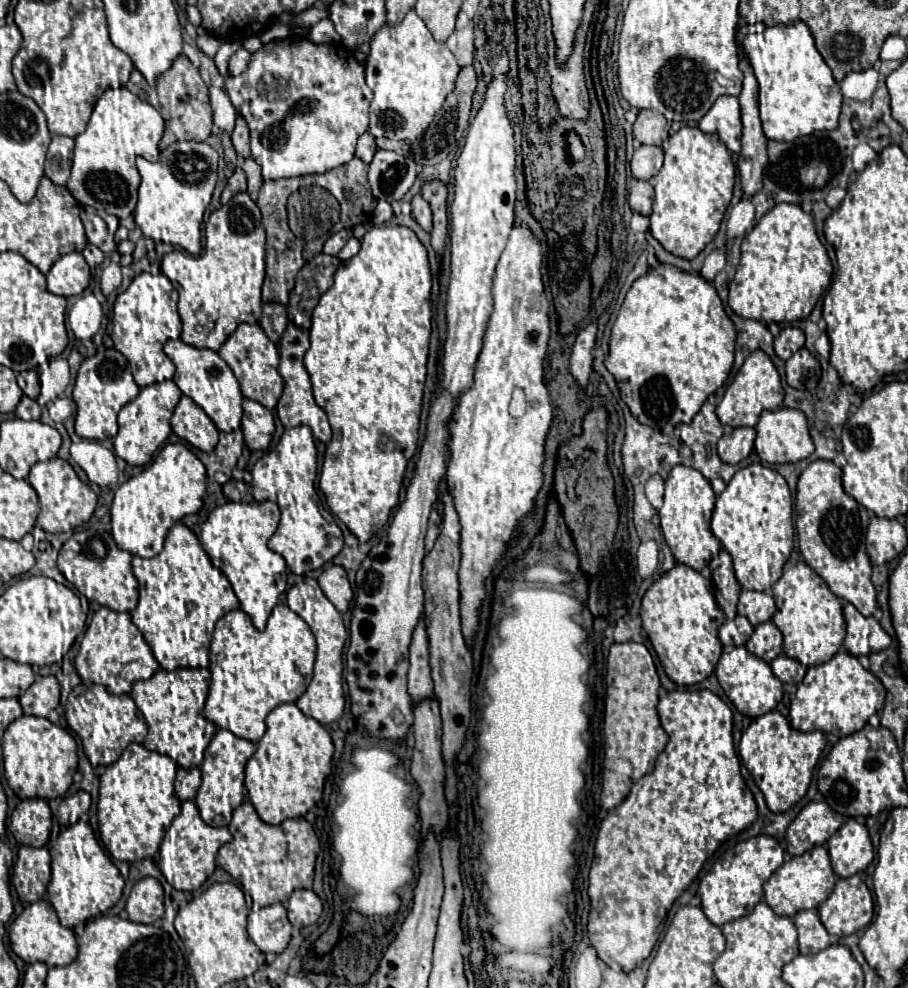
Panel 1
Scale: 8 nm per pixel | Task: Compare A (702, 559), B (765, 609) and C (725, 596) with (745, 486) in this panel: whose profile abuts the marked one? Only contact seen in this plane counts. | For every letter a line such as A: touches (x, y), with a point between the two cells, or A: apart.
A: touches (710, 525)
B: touches (756, 590)
C: touches (733, 567)

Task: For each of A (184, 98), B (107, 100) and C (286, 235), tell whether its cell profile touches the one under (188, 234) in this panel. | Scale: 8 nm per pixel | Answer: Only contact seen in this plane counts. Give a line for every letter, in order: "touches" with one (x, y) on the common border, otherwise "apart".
A: touches (183, 139)
B: touches (140, 174)
C: apart

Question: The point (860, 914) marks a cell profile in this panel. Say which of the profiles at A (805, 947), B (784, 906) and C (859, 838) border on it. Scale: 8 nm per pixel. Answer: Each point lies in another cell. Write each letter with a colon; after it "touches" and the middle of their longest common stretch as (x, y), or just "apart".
A: touches (824, 925)
B: touches (829, 894)
C: touches (850, 875)

